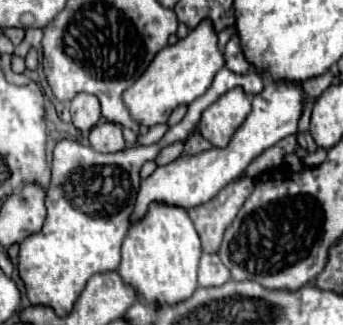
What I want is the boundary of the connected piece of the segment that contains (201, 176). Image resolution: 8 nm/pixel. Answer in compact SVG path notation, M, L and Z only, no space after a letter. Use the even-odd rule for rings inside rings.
M266 84L264 90L252 98L252 112L248 114L240 130L236 130L232 142L226 148L210 148L204 154L196 154L196 156L182 154L178 160L166 166L158 166L152 176L142 180L130 222L140 222L146 216L152 202L180 206L184 210L208 202L226 184L238 180L240 174L248 168L248 164L254 158L258 158L266 148L274 146L278 140L290 134L296 134L304 106L306 106L306 92L302 90L302 86Z

